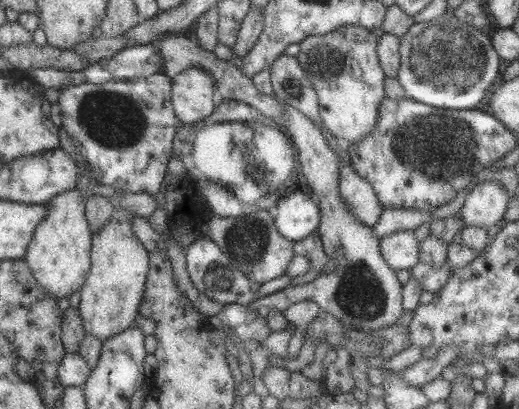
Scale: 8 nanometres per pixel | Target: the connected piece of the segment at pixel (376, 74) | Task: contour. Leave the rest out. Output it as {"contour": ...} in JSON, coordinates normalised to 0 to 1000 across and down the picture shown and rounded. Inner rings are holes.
{"contour":[[[688,61],[653,66],[636,81],[593,88],[578,100],[578,127],[570,137],[586,161],[615,232],[617,281],[640,333],[659,350],[692,347],[724,306],[728,269],[742,240],[744,183],[726,132],[726,95],[721,78]]]}

